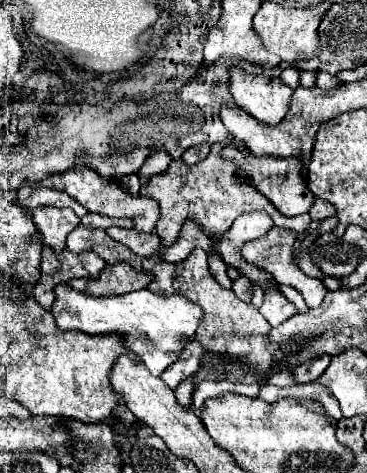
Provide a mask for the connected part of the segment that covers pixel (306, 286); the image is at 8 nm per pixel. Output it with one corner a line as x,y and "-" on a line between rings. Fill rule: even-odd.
274,226
272,232
268,232
266,236
258,238
258,240
254,240
254,242
244,244
244,260
248,260
250,264
258,268
262,267
268,272
272,272
278,284
286,284
286,286
296,288
296,290
304,296
308,308
318,308
318,306
322,304
322,300
324,300
324,296
326,296
328,290
326,290
326,286
322,284
322,280
316,280
316,278
306,276
306,274
292,262
292,256
290,256
290,254
292,254
292,244
294,244
294,240
296,240
296,236
294,236
292,232
280,230
280,228

